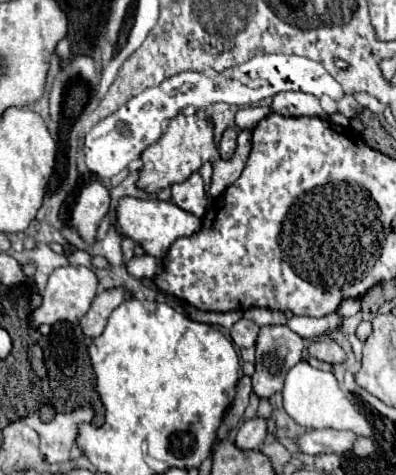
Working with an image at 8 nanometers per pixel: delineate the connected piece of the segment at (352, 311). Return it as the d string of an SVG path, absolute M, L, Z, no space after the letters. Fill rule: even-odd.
M342 299L336 313L343 318L348 318L356 315L358 311L360 311L360 301L358 299Z

